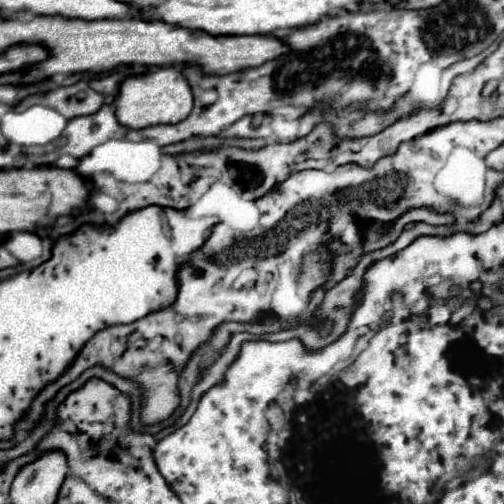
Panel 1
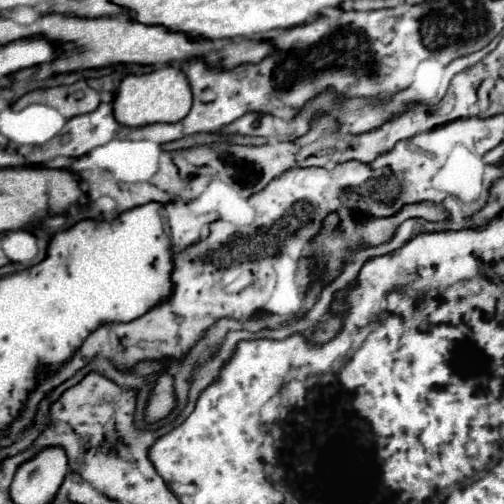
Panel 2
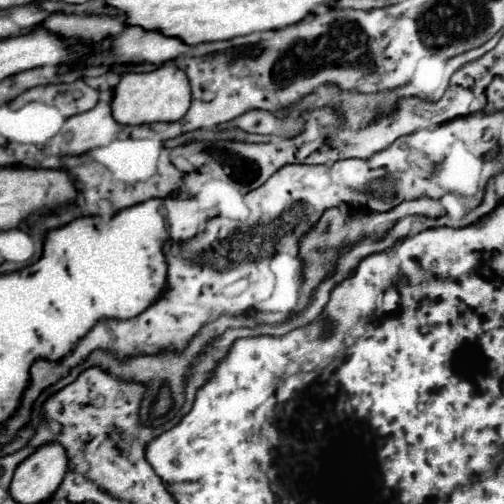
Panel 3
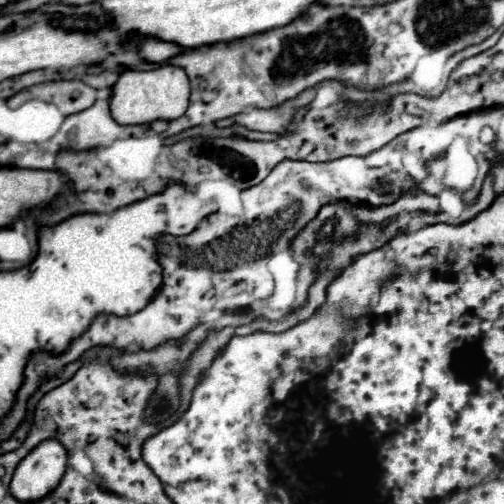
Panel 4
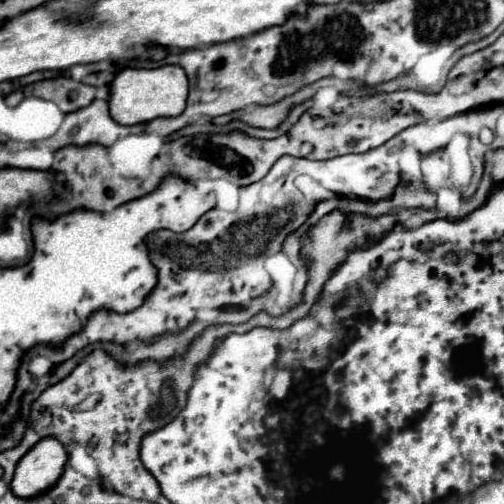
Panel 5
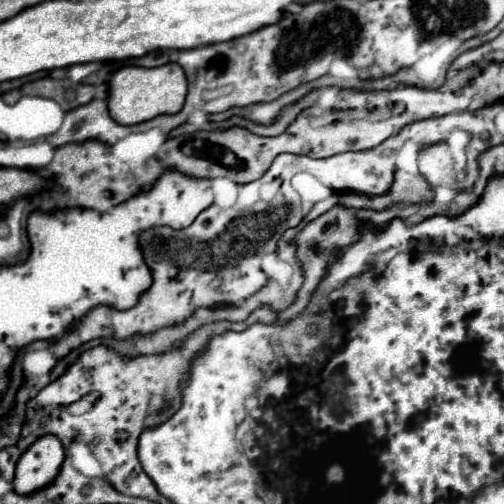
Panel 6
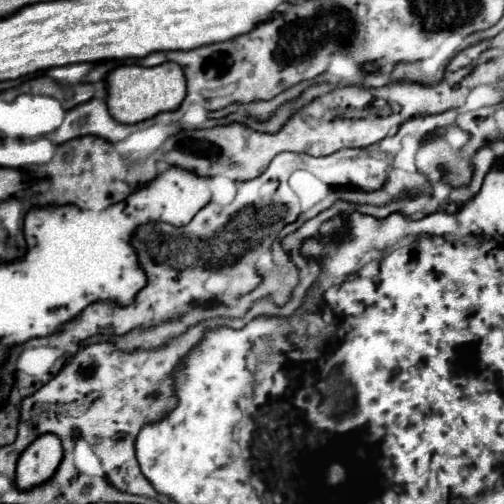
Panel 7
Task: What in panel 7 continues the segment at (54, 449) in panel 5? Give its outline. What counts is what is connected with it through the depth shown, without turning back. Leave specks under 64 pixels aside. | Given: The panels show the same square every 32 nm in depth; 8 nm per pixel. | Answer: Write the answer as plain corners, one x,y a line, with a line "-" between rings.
56,434
38,436
18,458
16,468
16,488
32,488
32,484
42,484
52,476
56,464
62,460
62,444

